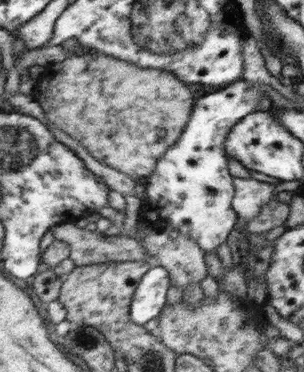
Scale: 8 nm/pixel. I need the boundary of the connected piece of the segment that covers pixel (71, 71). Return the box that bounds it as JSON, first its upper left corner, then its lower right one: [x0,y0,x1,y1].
[34,53,194,178]

